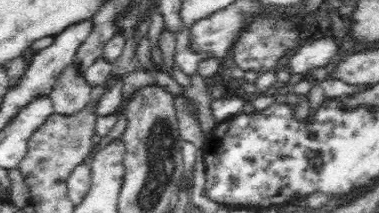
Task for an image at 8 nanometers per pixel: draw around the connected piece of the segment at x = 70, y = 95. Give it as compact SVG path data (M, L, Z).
M74 60L62 70L51 92L54 113L72 115L86 108L91 101L92 87L80 73L80 66Z

